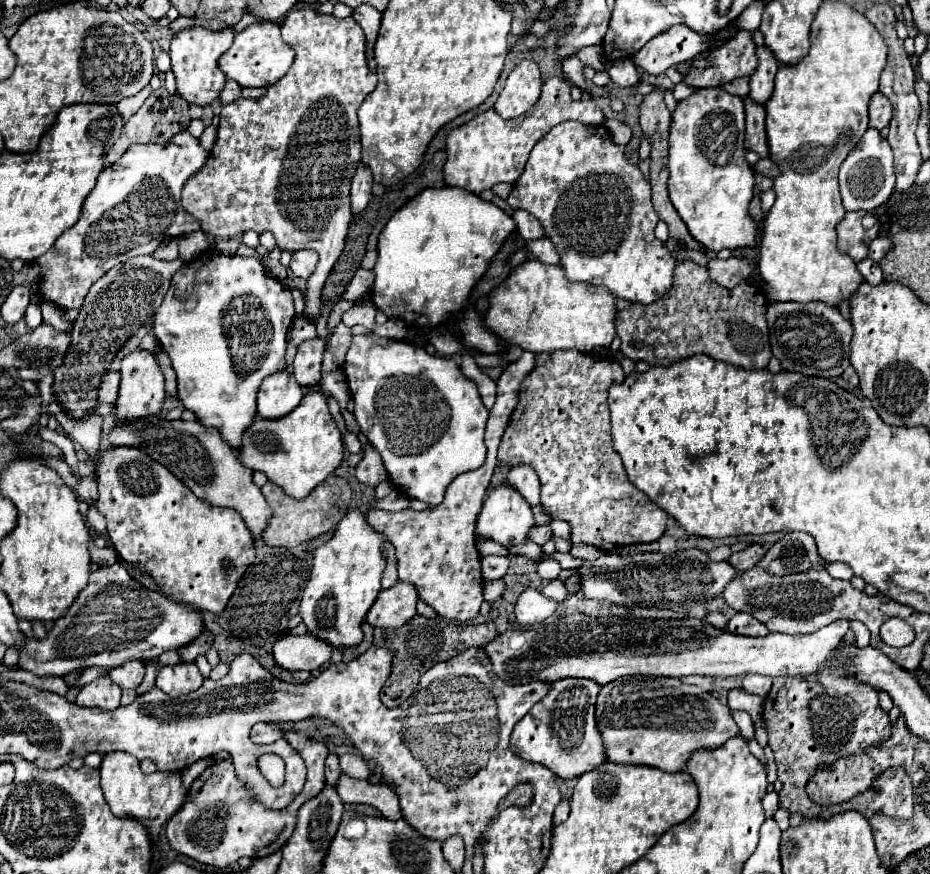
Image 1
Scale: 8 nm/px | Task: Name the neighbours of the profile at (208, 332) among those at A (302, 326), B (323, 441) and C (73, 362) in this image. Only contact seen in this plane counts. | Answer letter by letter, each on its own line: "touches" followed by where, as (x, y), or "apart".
A: touches (288, 329)
B: touches (243, 431)
C: touches (166, 292)

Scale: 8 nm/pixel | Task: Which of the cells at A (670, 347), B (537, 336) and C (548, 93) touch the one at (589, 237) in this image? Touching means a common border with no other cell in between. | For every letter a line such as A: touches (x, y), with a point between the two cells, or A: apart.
A: touches (663, 295)
B: touches (586, 282)
C: touches (547, 132)

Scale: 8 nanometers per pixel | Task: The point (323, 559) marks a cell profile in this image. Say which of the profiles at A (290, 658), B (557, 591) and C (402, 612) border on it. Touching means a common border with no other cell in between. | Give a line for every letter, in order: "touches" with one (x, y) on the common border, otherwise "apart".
A: touches (321, 639)
B: apart
C: touches (372, 604)

